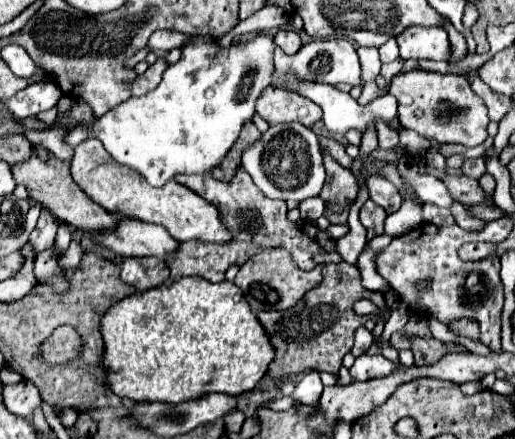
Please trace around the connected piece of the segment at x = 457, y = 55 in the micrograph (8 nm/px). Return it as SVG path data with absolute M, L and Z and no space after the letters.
M444 19L442 29L448 33L448 39L450 39L450 45L452 45L452 57L450 57L450 63L462 61L462 59L466 57L466 39L462 37L460 31L454 29L454 25L452 25L448 19Z

